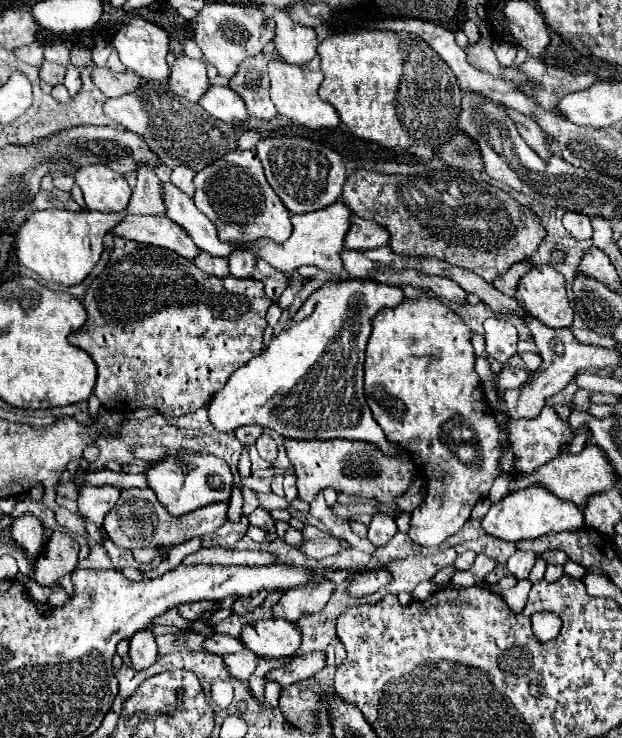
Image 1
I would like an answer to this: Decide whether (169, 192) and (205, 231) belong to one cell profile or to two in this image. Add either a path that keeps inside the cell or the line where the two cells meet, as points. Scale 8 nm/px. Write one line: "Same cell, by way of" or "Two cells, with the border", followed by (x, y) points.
Same cell, by way of (183, 218)

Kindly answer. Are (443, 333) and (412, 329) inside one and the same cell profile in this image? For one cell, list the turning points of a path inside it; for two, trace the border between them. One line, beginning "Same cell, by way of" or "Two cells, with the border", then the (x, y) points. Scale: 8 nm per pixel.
Same cell, by way of (431, 330)

